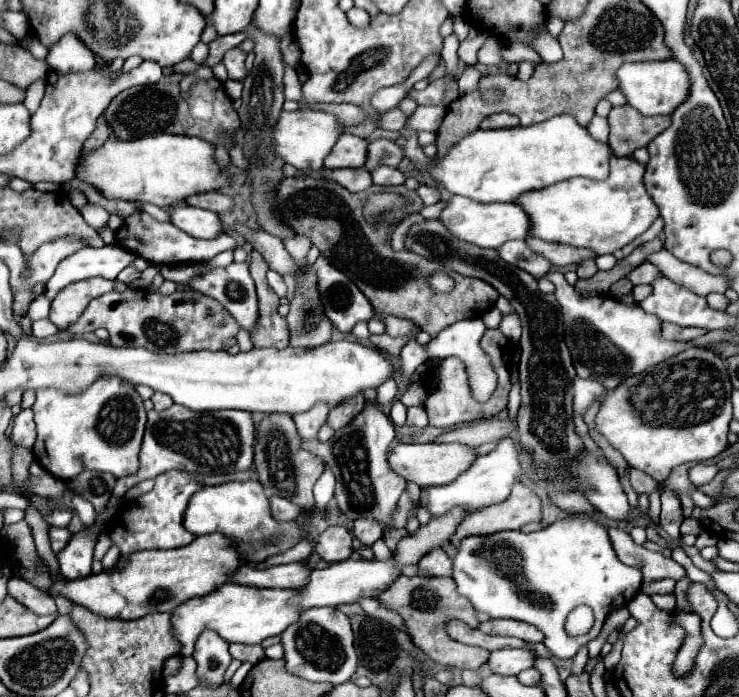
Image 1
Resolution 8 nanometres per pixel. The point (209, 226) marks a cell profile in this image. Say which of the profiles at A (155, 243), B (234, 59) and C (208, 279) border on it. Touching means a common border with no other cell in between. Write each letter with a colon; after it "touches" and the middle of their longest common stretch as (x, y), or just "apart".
A: touches (190, 234)
B: apart
C: apart

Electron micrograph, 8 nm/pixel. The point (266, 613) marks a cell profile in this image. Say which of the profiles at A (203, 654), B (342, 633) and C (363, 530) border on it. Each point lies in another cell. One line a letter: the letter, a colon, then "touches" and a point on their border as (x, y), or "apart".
A: touches (212, 630)
B: touches (294, 623)
C: apart

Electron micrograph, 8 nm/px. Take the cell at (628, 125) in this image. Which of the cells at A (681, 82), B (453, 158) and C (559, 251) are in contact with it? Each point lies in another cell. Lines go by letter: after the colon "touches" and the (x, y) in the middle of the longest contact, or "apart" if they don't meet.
A: touches (645, 114)
B: touches (611, 148)
C: apart

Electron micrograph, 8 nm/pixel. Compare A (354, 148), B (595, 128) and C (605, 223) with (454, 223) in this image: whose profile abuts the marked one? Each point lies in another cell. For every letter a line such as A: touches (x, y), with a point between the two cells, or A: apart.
A: apart
B: apart
C: touches (526, 214)

